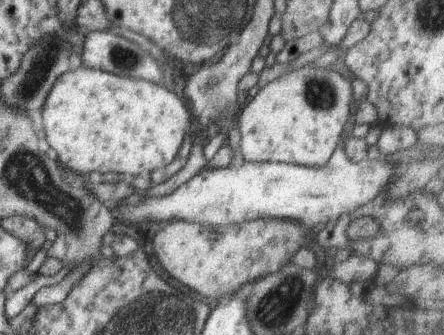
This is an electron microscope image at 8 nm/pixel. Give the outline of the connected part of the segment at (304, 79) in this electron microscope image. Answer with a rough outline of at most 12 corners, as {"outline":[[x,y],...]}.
{"outline":[[308,63],[233,122],[248,162],[324,166],[352,81]]}

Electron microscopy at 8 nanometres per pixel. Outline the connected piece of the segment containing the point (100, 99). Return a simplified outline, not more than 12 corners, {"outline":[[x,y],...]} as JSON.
{"outline":[[80,66],[43,102],[78,174],[149,177],[192,120],[167,85]]}

